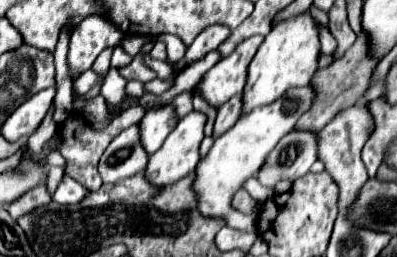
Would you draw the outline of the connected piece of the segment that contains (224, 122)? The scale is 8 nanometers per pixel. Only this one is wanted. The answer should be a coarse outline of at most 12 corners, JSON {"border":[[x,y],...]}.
{"border":[[243,95],[219,107],[213,137],[223,135],[243,109]]}

